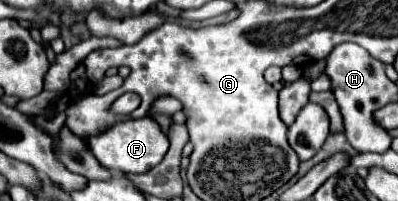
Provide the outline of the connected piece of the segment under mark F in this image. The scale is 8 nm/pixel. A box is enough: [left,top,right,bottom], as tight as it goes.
[88,116,168,174]

